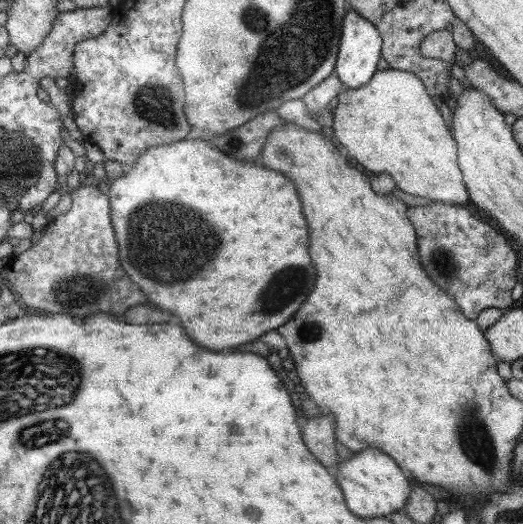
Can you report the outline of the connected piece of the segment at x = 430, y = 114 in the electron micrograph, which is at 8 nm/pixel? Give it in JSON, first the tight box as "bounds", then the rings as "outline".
{"bounds":[330,69,471,205],"outline":[[[384,69],[375,72],[375,76],[367,85],[362,85],[360,88],[343,88],[343,91],[337,96],[334,103],[333,125],[330,129],[330,134],[336,138],[341,148],[344,148],[348,156],[352,157],[358,165],[361,165],[370,174],[386,173],[392,176],[397,187],[414,196],[426,197],[429,201],[437,201],[442,203],[450,203],[451,205],[463,205],[471,199],[470,191],[467,189],[467,183],[462,180],[462,168],[458,168],[459,162],[456,162],[456,142],[452,138],[450,128],[446,126],[446,120],[442,118],[440,110],[436,108],[436,104],[432,102],[432,98],[428,94],[426,84],[423,80],[414,73],[405,70]]]}

